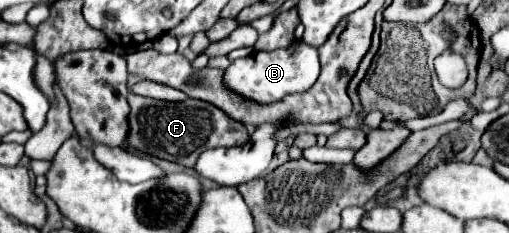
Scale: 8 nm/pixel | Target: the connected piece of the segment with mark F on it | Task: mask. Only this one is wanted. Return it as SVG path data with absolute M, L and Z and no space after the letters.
M130 93L130 137L128 145L148 155L192 167L198 155L214 147L234 147L248 141L248 131L242 123L230 119L222 109L200 99L186 99L180 103L168 103L148 99Z

